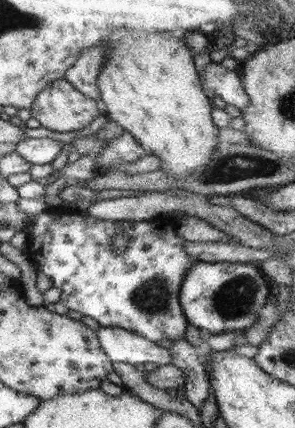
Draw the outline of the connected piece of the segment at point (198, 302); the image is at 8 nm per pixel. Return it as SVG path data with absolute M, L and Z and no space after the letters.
M199 261L187 270L179 288L179 299L186 321L212 334L245 330L258 321L258 311L268 300L271 283L258 265L207 263Z

